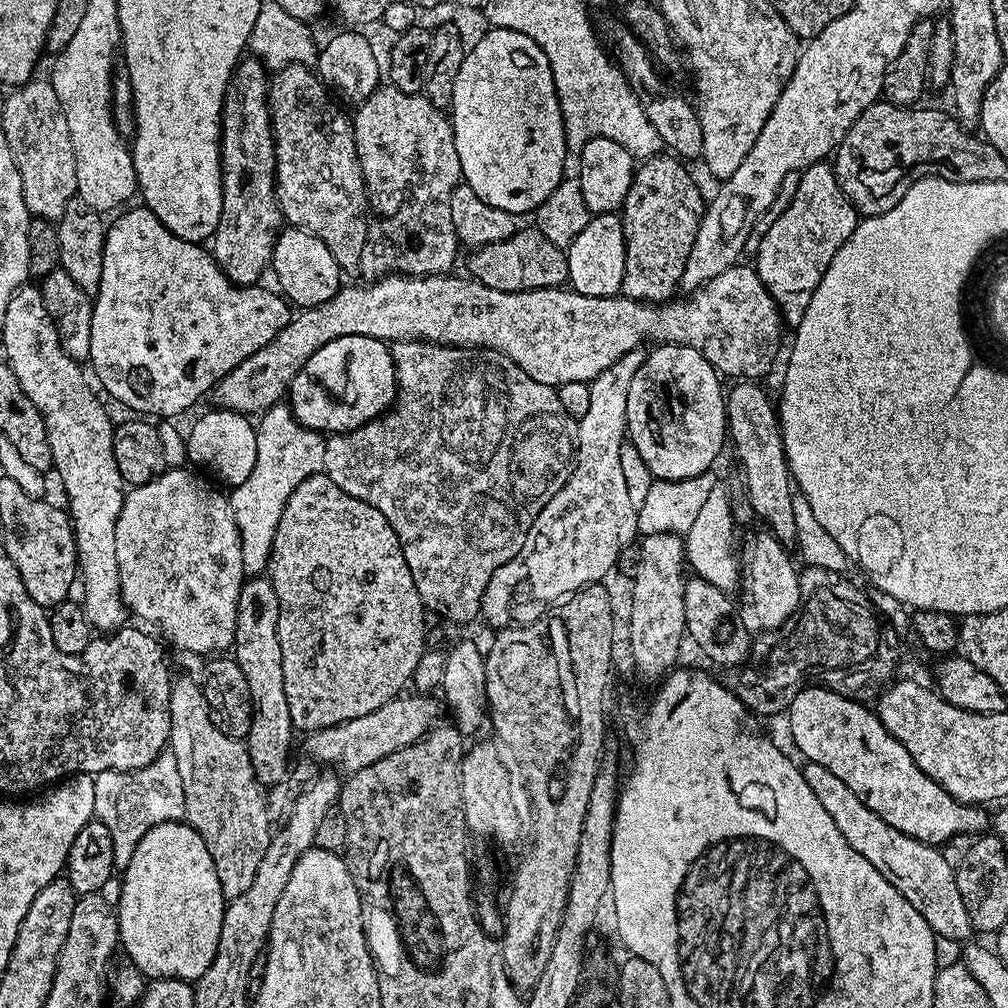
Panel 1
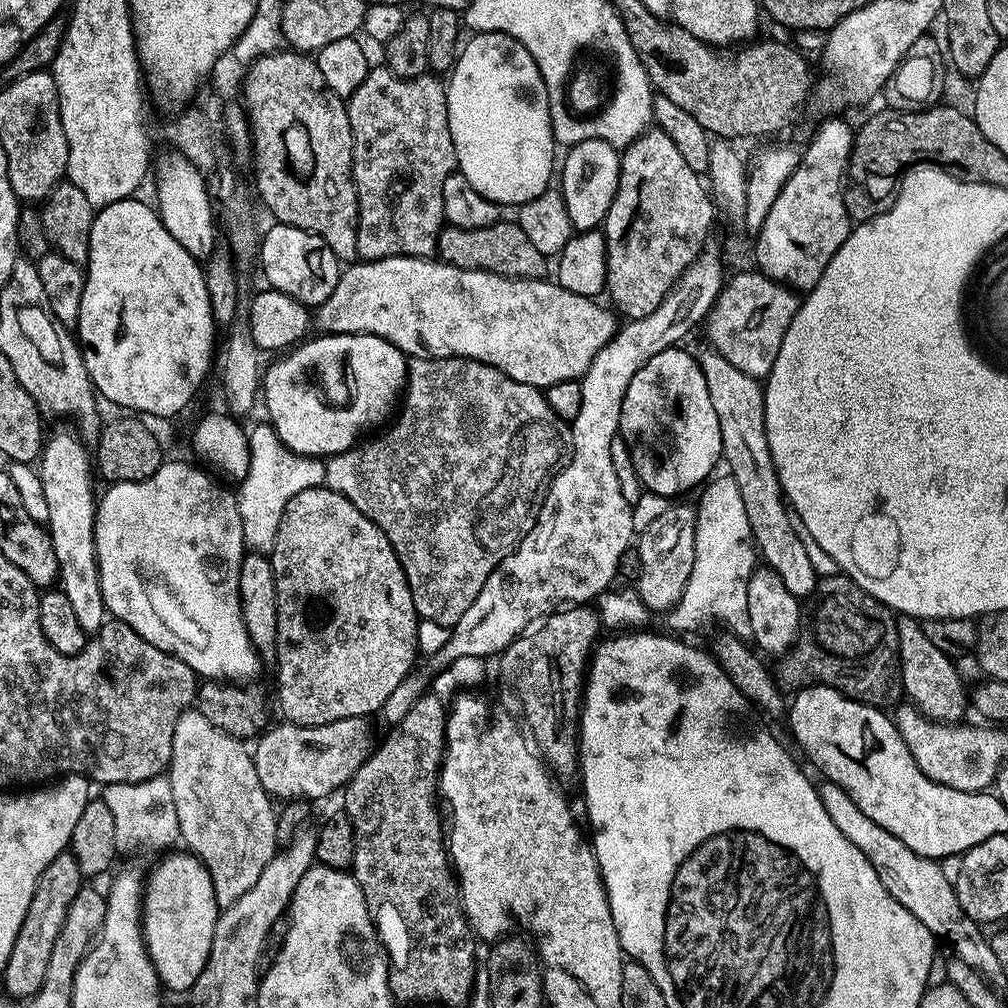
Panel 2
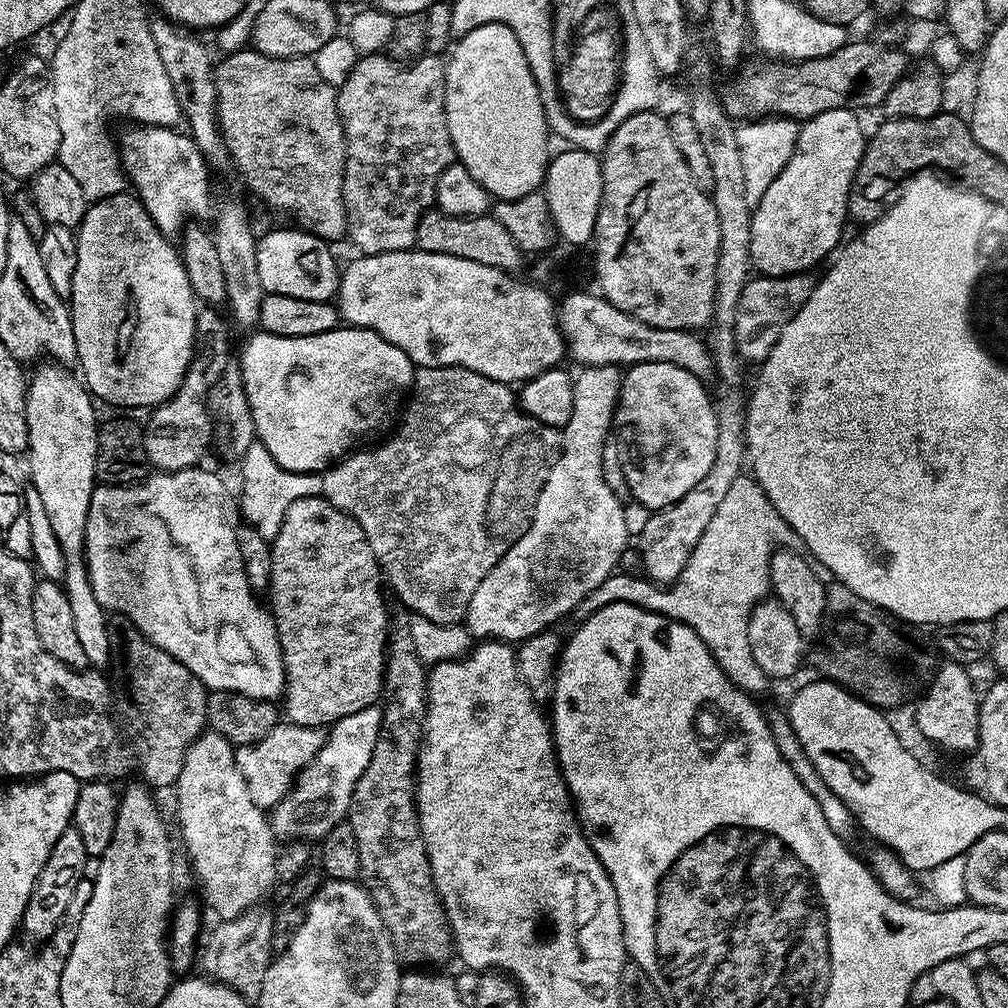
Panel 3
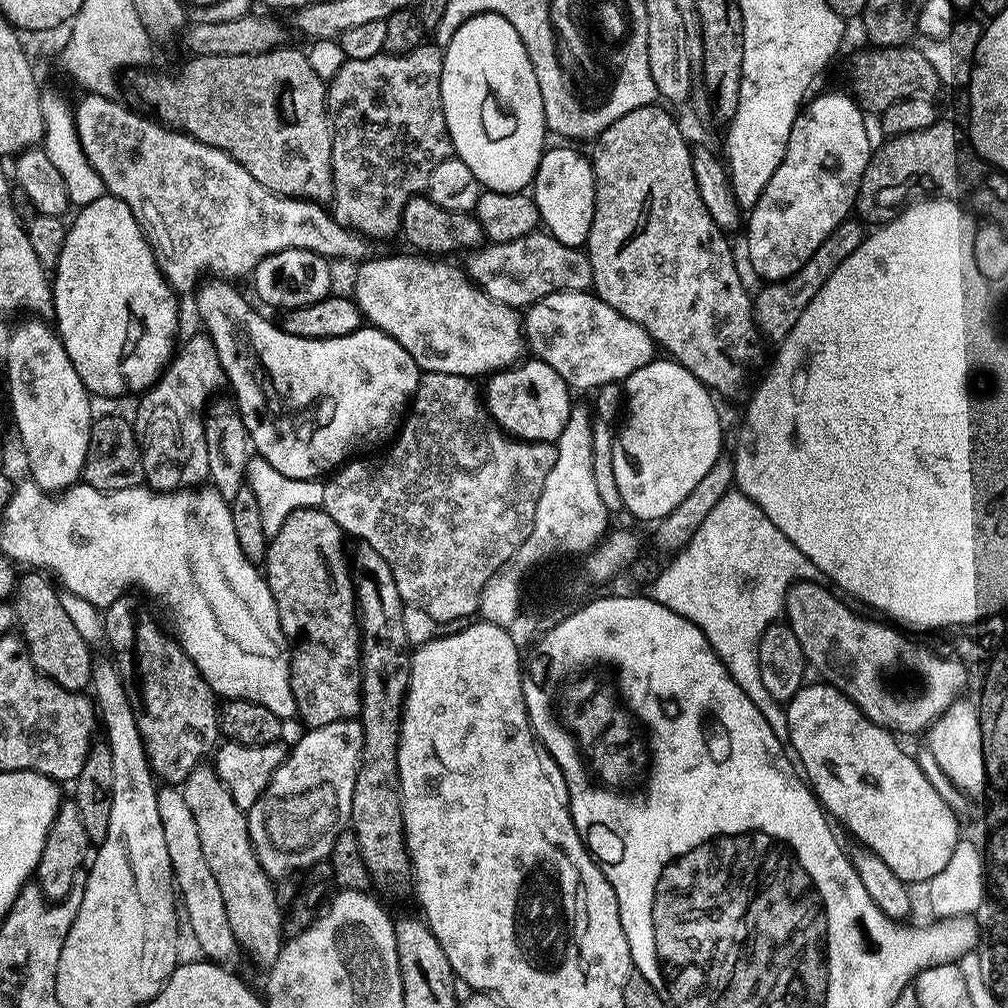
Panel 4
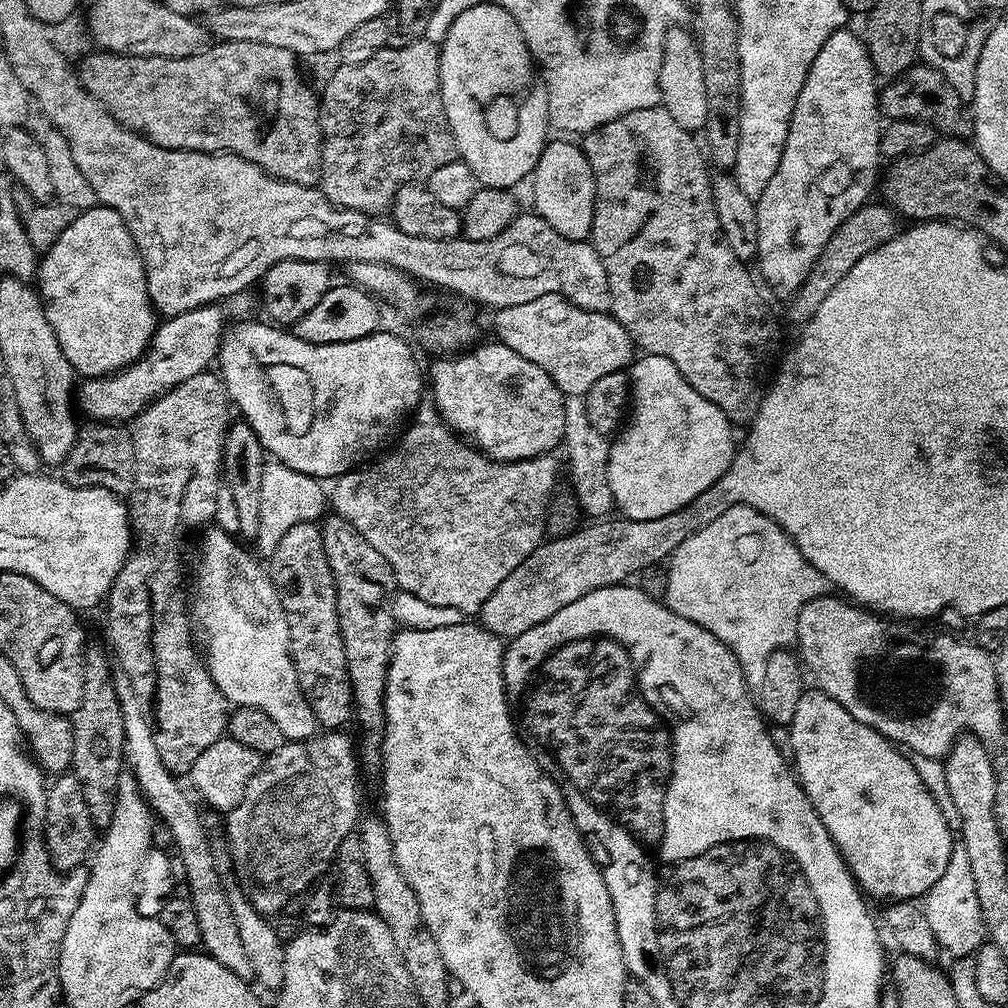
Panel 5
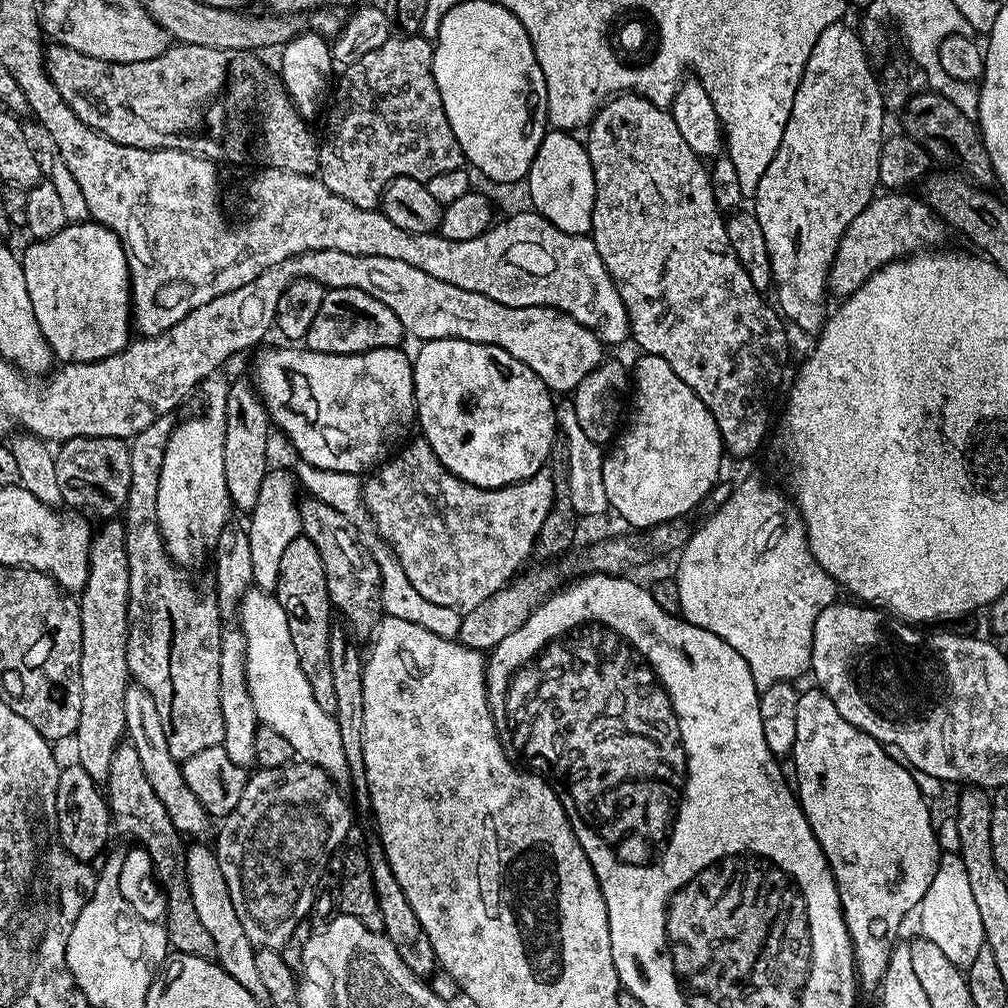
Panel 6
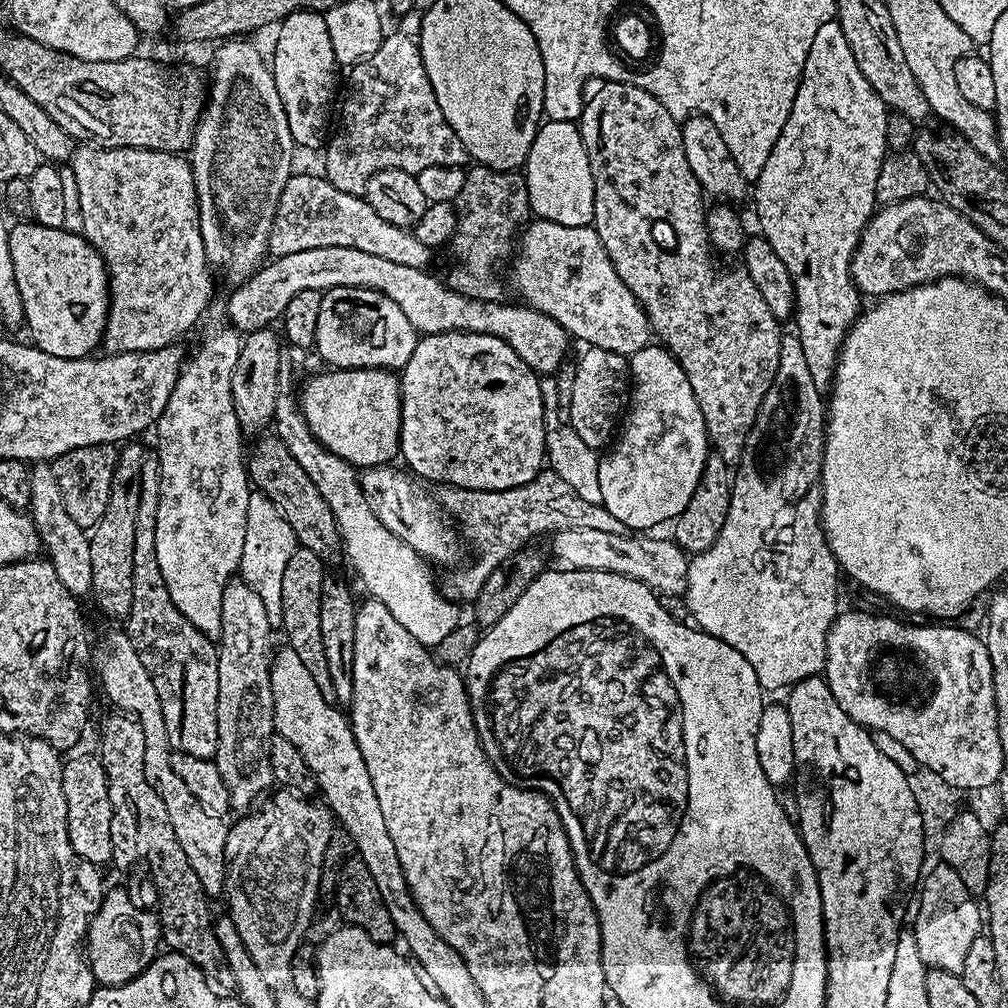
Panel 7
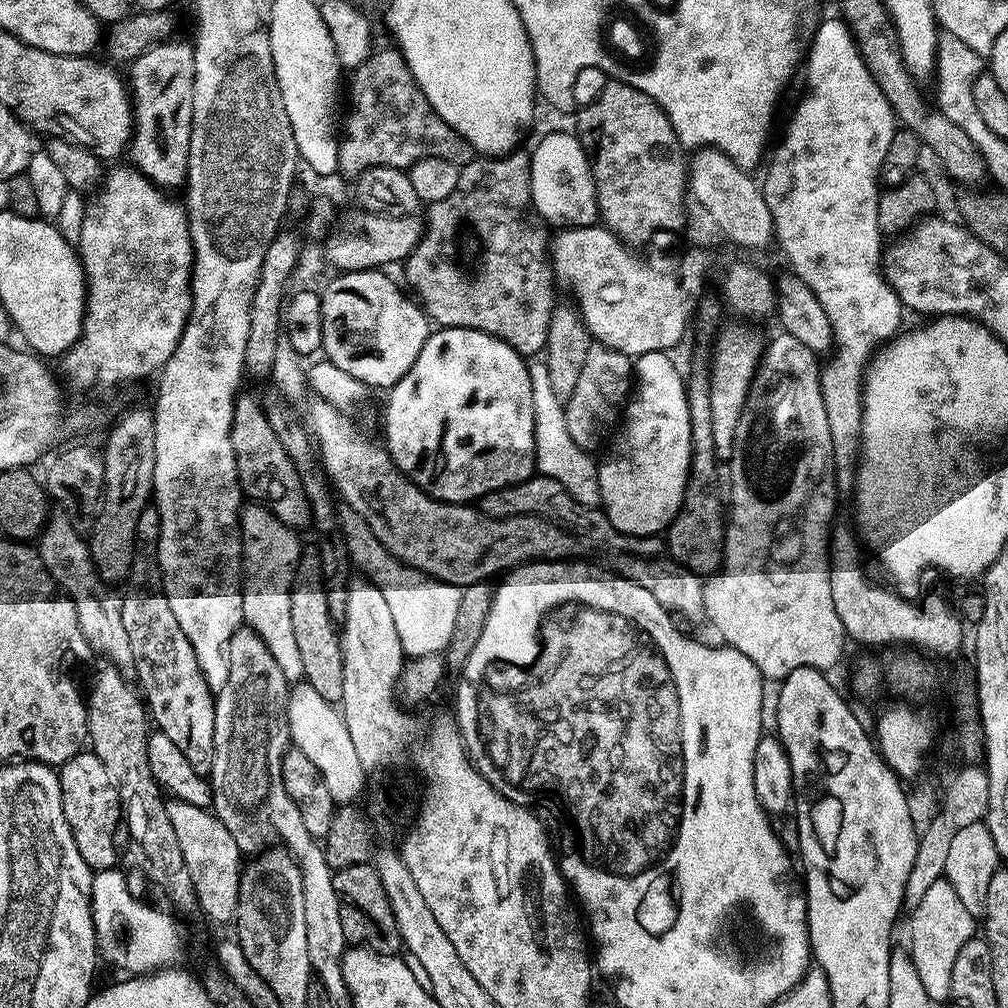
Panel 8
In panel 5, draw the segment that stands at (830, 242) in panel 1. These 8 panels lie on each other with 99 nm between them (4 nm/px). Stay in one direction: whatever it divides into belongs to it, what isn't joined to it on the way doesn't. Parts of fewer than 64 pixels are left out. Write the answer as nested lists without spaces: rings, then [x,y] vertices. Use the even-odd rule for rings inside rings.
[[[847,27],[839,28],[837,32],[830,34],[830,38],[826,38],[822,50],[818,50],[806,74],[806,82],[802,82],[798,102],[794,102],[778,170],[774,170],[774,178],[766,182],[766,190],[762,190],[756,200],[758,254],[755,263],[760,264],[759,279],[764,279],[783,298],[791,298],[800,289],[802,282],[806,282],[814,262],[818,262],[818,254],[822,254],[834,230],[838,230],[838,226],[842,226],[842,222],[846,222],[850,214],[869,203],[871,196],[868,195],[877,187],[878,173],[882,168],[878,77],[863,39],[857,33],[855,36],[848,31]]]

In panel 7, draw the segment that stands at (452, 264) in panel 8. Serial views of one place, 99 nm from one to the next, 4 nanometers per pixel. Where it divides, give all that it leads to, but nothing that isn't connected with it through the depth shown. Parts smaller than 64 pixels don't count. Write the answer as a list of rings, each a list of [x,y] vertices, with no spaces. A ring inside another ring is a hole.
[[[472,166],[464,173],[462,194],[458,194],[454,207],[456,209],[456,232],[452,235],[450,249],[452,248],[452,256],[456,259],[456,265],[449,270],[448,276],[446,275],[448,287],[475,300],[503,301],[506,284],[505,281],[504,284],[500,281],[499,264],[504,259],[505,263],[513,255],[514,241],[521,229],[529,223],[528,184],[519,171],[503,172],[483,166]]]

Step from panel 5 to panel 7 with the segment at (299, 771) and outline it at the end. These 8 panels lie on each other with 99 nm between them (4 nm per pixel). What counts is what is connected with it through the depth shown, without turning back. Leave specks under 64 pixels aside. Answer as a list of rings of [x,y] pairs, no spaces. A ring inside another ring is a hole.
[[[287,790],[273,791],[271,796],[272,800],[265,799],[259,805],[260,812],[249,811],[241,815],[244,817],[236,825],[233,823],[229,827],[224,849],[224,886],[226,897],[228,896],[227,911],[233,924],[237,927],[250,958],[262,972],[265,981],[275,990],[287,988],[293,983],[292,959],[308,932],[308,923],[316,908],[316,896],[321,895],[320,875],[324,869],[326,846],[334,831],[334,817],[324,802],[315,804],[315,799]]]

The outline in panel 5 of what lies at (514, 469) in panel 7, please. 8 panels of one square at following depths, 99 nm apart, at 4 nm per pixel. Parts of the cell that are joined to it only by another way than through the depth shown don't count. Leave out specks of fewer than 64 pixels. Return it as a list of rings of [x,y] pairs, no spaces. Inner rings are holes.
[[[481,343],[475,350],[465,350],[459,354],[448,354],[436,358],[432,364],[432,396],[436,409],[444,423],[457,436],[471,442],[490,460],[507,462],[510,460],[532,460],[535,456],[551,453],[566,436],[568,412],[566,397],[550,374],[534,362],[514,354],[504,344]]]

